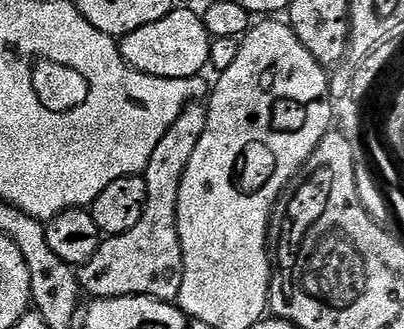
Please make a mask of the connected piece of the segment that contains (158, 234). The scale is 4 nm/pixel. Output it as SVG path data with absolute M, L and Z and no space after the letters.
M192 102L187 105L187 109L179 115L177 122L173 122L173 126L169 126L169 134L165 134L165 138L161 138L161 143L157 145L157 150L153 150L153 158L149 158L149 166L145 173L147 182L147 209L145 214L141 214L141 222L137 222L137 226L133 226L133 230L125 230L125 234L120 236L108 236L102 241L97 250L97 254L93 254L93 258L89 258L89 262L85 262L78 269L79 287L84 293L88 292L91 298L117 298L118 296L156 296L158 300L168 302L178 301L179 291L181 290L181 278L183 277L183 251L181 250L181 242L177 234L177 194L181 190L181 178L185 174L185 166L189 166L189 158L193 158L193 150L197 150L197 142L201 142L201 134L205 134L205 126L207 125L207 110L202 103Z

